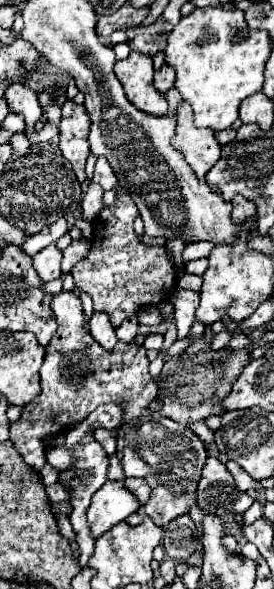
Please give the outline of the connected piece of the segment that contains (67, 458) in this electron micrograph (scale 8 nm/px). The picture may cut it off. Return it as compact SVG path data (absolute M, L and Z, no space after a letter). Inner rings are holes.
M103 404L97 407L97 410L93 414L89 414L85 418L85 422L81 422L77 428L65 432L65 434L57 434L57 436L51 436L47 442L45 442L45 452L47 452L47 462L51 466L55 466L57 470L67 470L67 468L75 468L77 472L77 478L73 478L67 486L69 486L69 496L71 496L71 504L73 504L73 512L69 514L71 518L71 524L73 524L73 530L77 532L77 546L79 546L79 564L85 568L93 550L95 550L95 536L91 534L89 530L89 524L87 524L87 518L85 518L85 512L89 508L89 502L91 502L91 496L107 482L107 464L109 464L109 458L103 450L103 446L93 438L93 430L95 428L105 428L107 430L115 430L118 424L111 424L111 422L121 422L123 418L123 408L115 406L115 404Z

